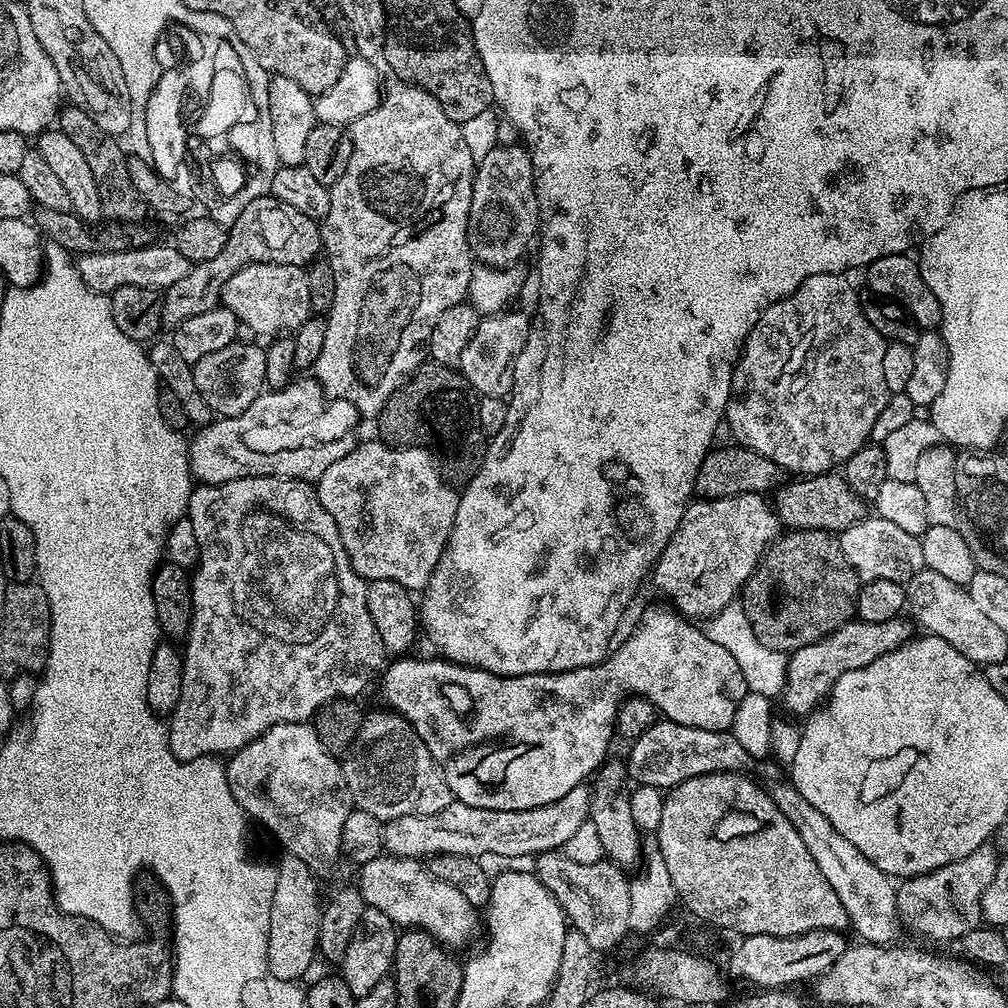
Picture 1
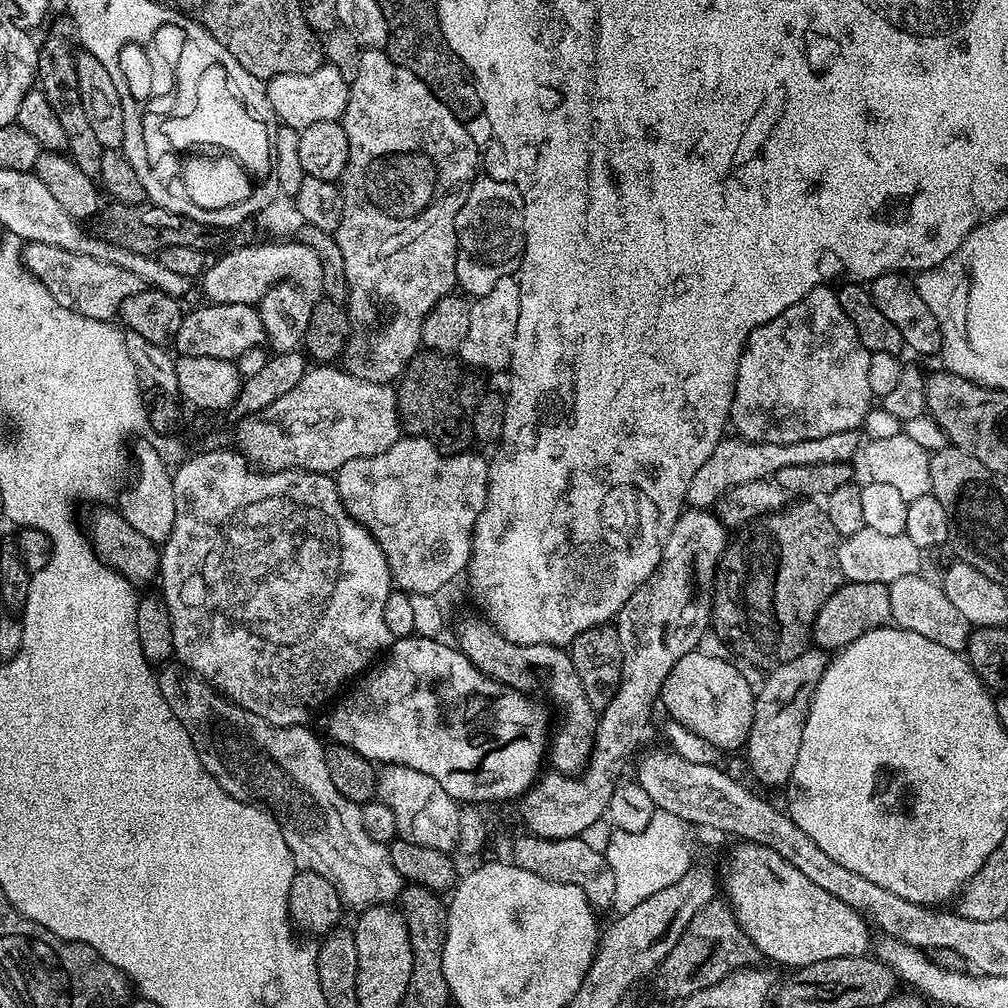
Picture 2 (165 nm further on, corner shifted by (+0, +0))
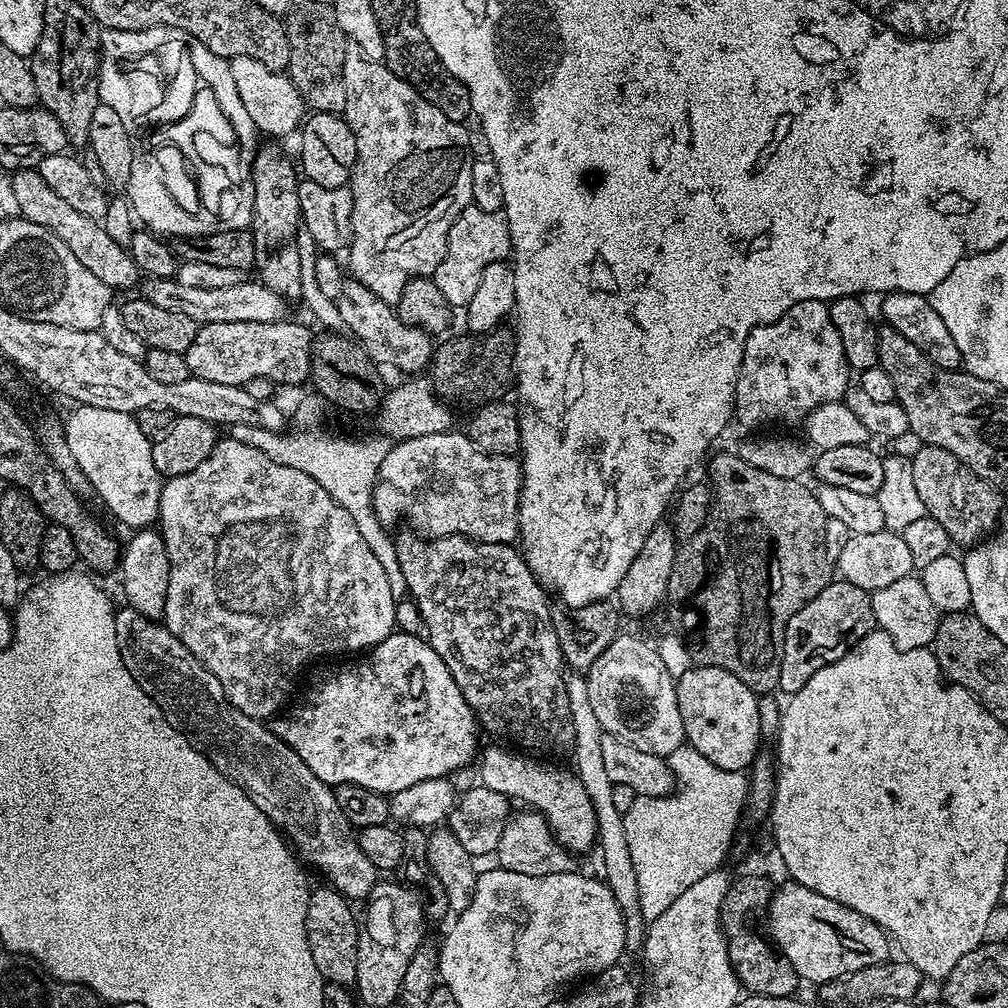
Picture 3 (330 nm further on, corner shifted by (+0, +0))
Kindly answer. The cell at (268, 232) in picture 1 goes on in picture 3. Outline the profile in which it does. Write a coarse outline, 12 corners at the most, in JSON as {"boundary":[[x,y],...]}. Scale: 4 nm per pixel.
{"boundary":[[346,278],[335,302],[373,364],[431,365],[433,337]]}

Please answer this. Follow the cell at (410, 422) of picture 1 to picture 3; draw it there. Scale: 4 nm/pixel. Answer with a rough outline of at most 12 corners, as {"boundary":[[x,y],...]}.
{"boundary":[[508,326],[463,334],[432,353],[445,401],[509,395],[516,337]]}

